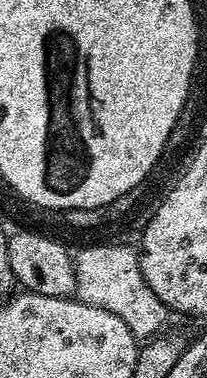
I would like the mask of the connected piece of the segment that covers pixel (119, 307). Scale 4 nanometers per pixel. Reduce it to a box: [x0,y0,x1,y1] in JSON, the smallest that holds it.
[75,246,171,340]

